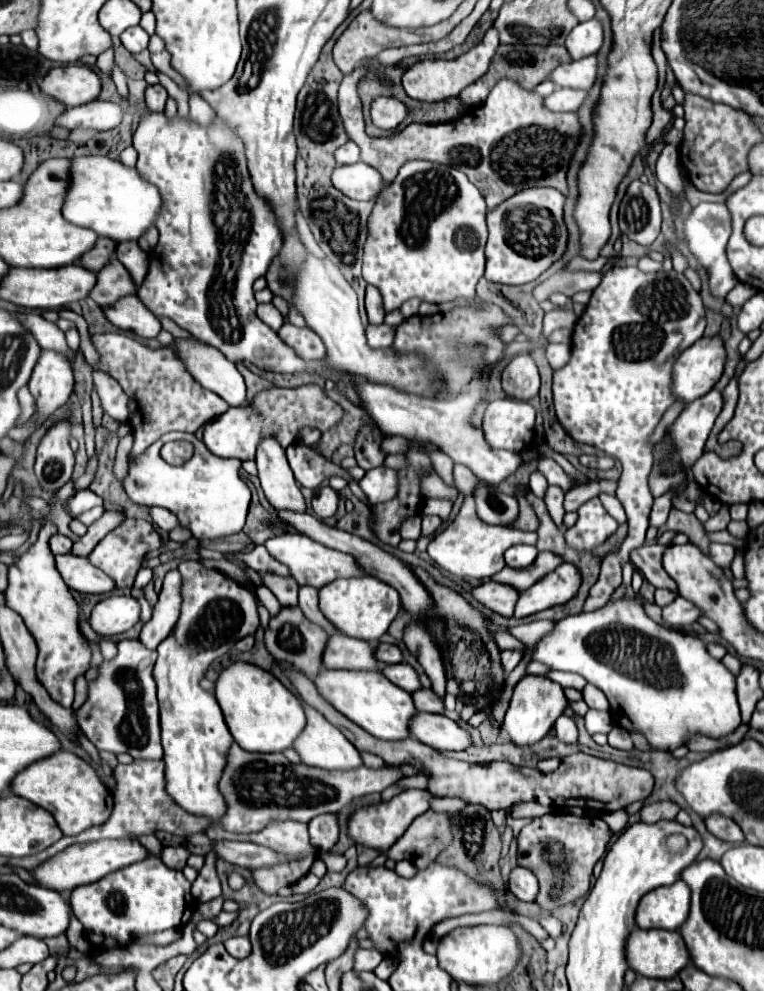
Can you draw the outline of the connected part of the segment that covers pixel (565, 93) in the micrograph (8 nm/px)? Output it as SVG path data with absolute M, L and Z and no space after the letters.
M558 88L554 94L546 98L546 106L554 112L576 112L584 104L586 96L588 96L586 90Z

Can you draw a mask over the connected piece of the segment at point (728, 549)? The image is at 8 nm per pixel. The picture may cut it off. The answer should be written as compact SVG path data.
M710 542L710 552L708 556L716 566L730 566L734 558L734 546L730 544L720 544L720 542Z

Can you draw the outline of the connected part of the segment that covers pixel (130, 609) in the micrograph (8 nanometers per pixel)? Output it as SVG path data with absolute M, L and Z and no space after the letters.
M110 596L98 602L90 614L90 626L100 636L130 630L140 620L140 604L134 596Z

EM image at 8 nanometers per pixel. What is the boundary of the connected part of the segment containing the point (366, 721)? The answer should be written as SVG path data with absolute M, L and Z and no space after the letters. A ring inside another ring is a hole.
M322 670L314 680L318 692L332 702L346 718L364 728L368 734L380 740L406 740L410 738L410 720L416 714L412 694L396 688L384 674L358 674L358 670Z

